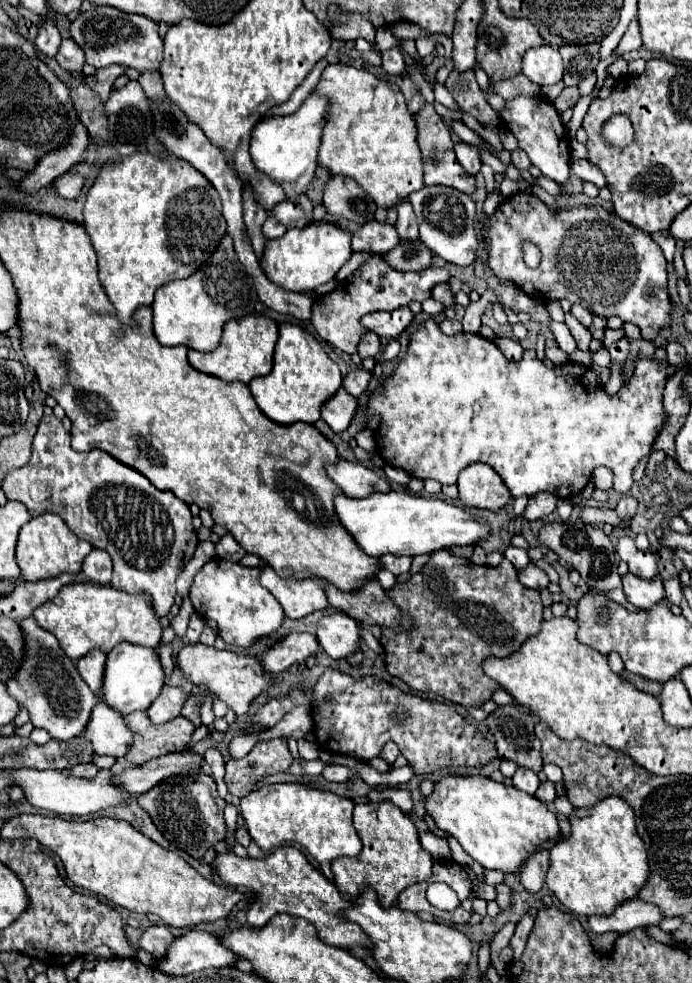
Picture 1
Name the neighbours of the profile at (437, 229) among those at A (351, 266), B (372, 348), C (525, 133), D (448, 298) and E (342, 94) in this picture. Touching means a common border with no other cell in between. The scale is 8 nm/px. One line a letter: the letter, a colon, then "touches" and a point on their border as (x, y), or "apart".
A: apart
B: apart
C: apart
D: apart
E: touches (414, 191)

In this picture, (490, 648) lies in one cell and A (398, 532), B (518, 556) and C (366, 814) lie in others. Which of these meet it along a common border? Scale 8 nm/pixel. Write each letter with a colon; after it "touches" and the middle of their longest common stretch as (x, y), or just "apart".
A: touches (439, 551)
B: touches (511, 563)
C: apart

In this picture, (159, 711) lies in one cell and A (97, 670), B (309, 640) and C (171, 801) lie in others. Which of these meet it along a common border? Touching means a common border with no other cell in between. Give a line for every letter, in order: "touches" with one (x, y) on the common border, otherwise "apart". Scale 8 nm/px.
A: apart
B: apart
C: apart

